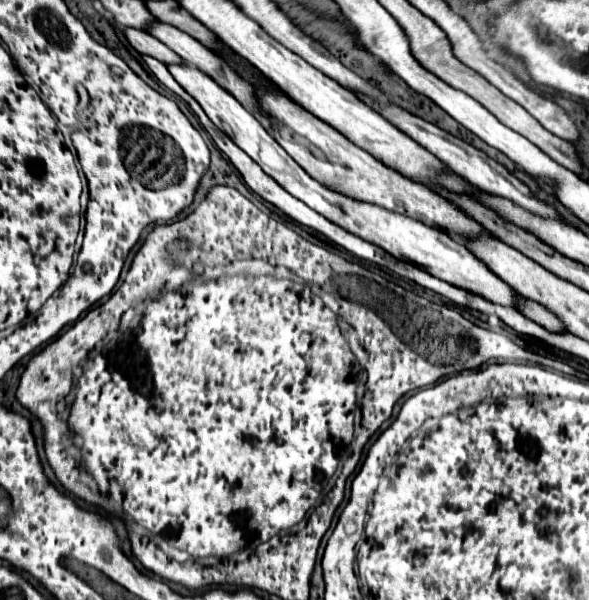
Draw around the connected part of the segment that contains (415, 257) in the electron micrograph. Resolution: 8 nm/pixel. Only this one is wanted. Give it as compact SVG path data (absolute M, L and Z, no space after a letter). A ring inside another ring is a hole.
M190 64L168 66L168 70L176 78L176 82L202 106L202 110L208 114L208 118L216 124L216 128L220 132L224 132L238 148L242 148L254 162L258 162L258 166L268 176L272 176L286 192L294 194L306 206L320 212L324 218L338 224L340 228L354 232L354 236L360 236L362 240L366 240L370 244L378 244L380 248L386 248L386 252L390 252L398 260L418 264L418 268L424 268L432 276L438 276L440 280L448 280L454 286L478 292L480 296L488 296L490 300L496 300L496 304L516 308L516 304L514 304L516 292L508 284L502 284L490 270L486 270L486 266L478 258L474 258L458 240L450 238L440 228L426 226L414 218L402 216L398 212L390 212L382 206L360 202L360 200L348 198L344 194L338 194L334 190L328 190L326 186L322 186L320 182L310 178L300 168L300 164L296 164L294 158L290 158L288 152L278 146L278 142L266 132L266 128L254 118L254 114L250 114L246 108L242 108L242 104L238 100L234 100L232 94L228 94L222 86L218 86L210 76L206 76L204 72L198 72Z

